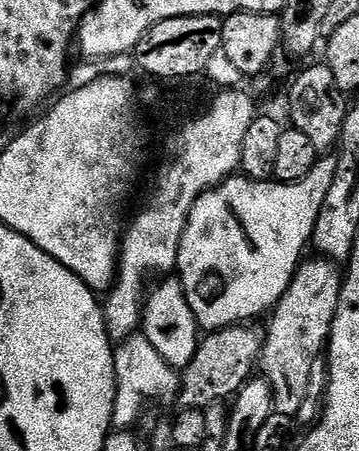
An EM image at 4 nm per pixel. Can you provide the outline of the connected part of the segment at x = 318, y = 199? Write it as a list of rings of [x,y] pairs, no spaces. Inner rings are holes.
[[[328,153],[317,158],[310,173],[297,183],[229,177],[194,201],[182,233],[176,271],[186,293],[186,301],[197,324],[205,332],[259,320],[256,319],[259,315],[267,316],[276,306],[302,262],[304,246],[307,248],[311,244],[322,201],[326,201],[326,193],[330,193],[330,185],[334,185],[337,169],[336,155]]]

